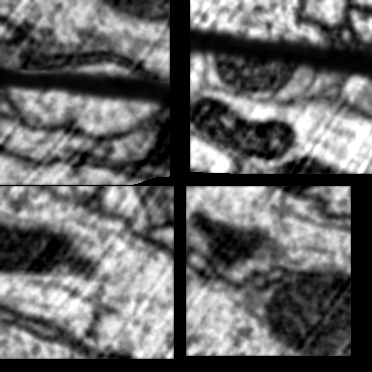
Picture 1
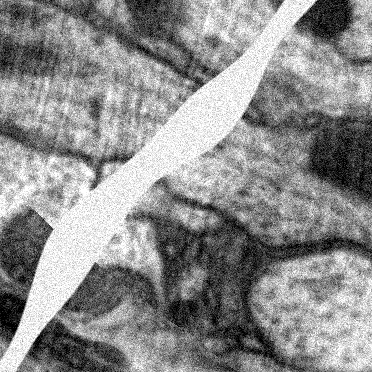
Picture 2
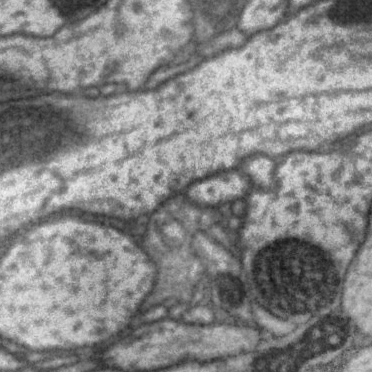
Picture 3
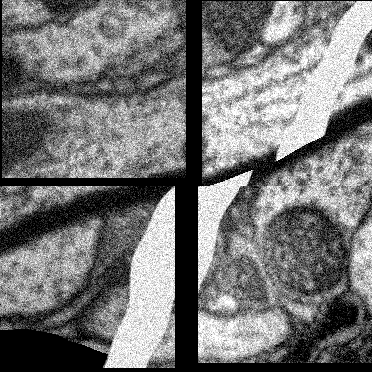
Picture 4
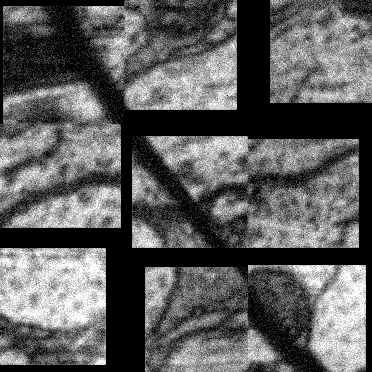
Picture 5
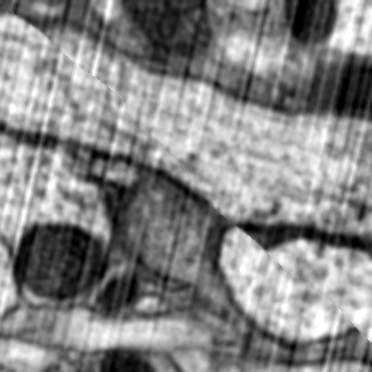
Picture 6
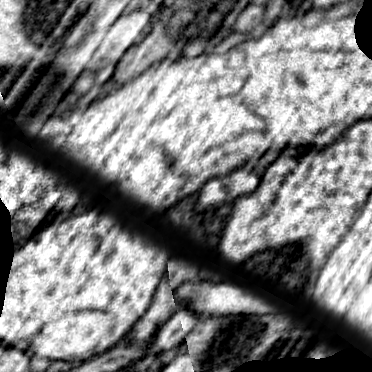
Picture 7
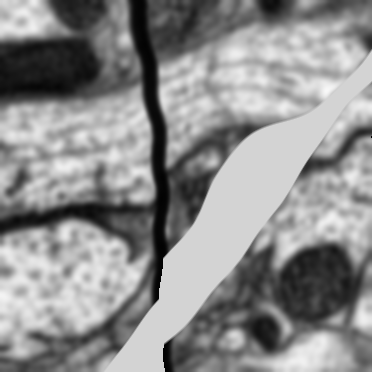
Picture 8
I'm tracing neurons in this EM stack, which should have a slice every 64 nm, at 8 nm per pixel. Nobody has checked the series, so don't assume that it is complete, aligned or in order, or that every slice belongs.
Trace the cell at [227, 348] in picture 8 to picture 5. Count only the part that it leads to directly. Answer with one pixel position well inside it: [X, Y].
[241, 320]

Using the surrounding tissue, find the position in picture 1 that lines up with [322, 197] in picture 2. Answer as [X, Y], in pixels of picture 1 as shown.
[94, 7]

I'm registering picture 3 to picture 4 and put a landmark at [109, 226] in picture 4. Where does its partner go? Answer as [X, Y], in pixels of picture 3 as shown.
[154, 273]

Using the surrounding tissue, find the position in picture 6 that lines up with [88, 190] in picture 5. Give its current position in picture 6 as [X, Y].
[317, 242]

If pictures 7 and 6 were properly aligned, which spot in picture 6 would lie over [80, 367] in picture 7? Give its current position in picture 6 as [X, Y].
[294, 349]

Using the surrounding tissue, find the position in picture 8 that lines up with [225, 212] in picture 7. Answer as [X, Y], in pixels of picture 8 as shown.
[199, 190]

